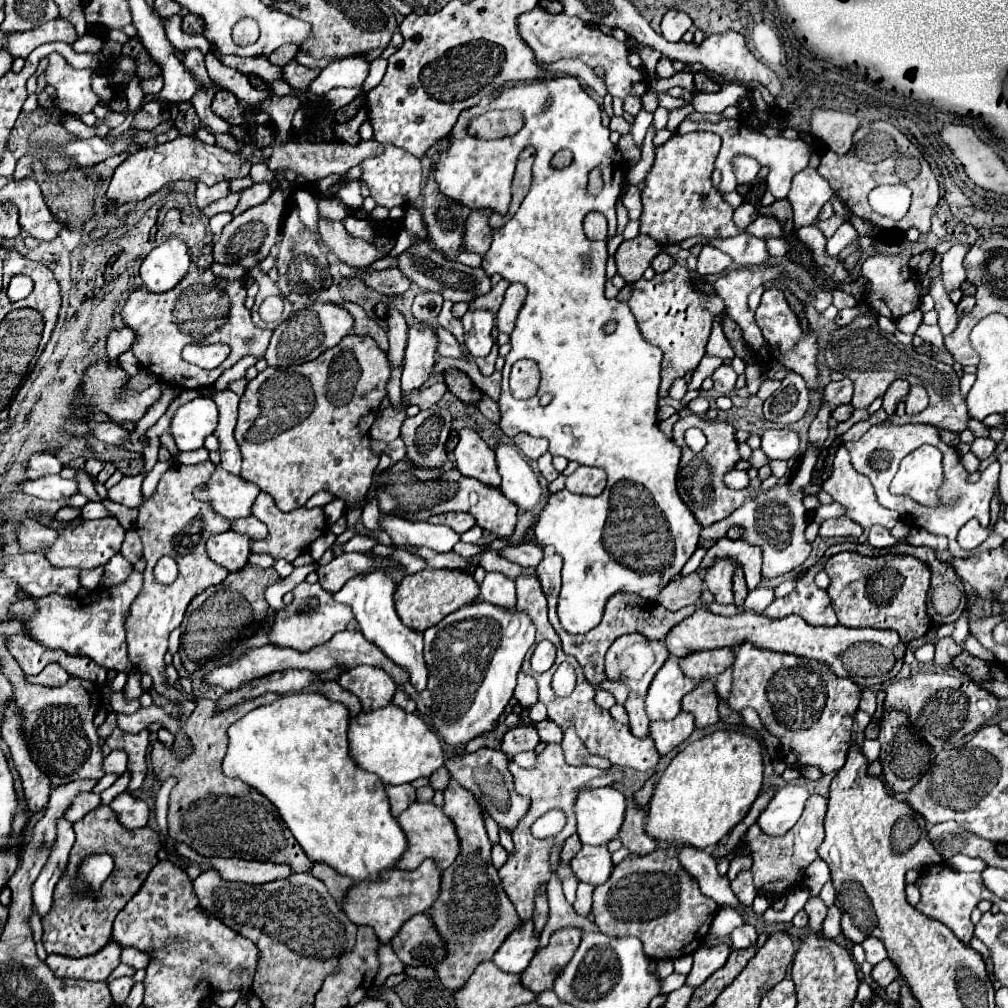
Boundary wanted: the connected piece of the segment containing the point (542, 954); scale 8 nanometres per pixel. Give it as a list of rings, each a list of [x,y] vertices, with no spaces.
[[[564,927],[558,929],[552,937],[548,947],[538,951],[526,971],[522,973],[522,985],[532,989],[534,993],[552,991],[554,989],[554,977],[570,963],[570,957],[574,955],[574,949],[578,949],[580,941],[580,929]]]

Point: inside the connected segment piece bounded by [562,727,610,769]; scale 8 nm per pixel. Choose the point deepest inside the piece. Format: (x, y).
(576, 754)

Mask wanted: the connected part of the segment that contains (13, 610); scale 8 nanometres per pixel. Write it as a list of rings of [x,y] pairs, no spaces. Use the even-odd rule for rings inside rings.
[[[28,597],[24,601],[18,601],[10,607],[10,615],[14,615],[17,618],[28,619],[29,617],[38,613],[38,607],[36,607],[36,599],[34,597]]]

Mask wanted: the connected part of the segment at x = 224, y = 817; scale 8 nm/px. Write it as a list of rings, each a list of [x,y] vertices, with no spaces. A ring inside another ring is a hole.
[[[266,693],[262,697],[242,701],[222,713],[214,709],[216,701],[202,699],[198,701],[194,713],[188,719],[176,719],[164,713],[162,707],[150,705],[140,707],[134,715],[118,715],[118,727],[128,733],[138,733],[146,729],[150,723],[160,723],[172,735],[184,733],[190,741],[192,753],[178,759],[172,747],[166,747],[162,741],[152,745],[152,767],[160,781],[168,775],[178,779],[176,787],[170,793],[170,807],[168,807],[168,829],[174,841],[186,843],[188,847],[196,849],[200,855],[206,857],[240,857],[248,861],[276,861],[278,865],[290,865],[292,873],[310,873],[310,865],[314,865],[286,823],[282,821],[276,807],[254,787],[246,785],[242,779],[232,779],[222,773],[222,761],[226,755],[228,735],[226,729],[238,721],[242,715],[250,713],[256,707],[270,705],[278,701],[280,695]]]

